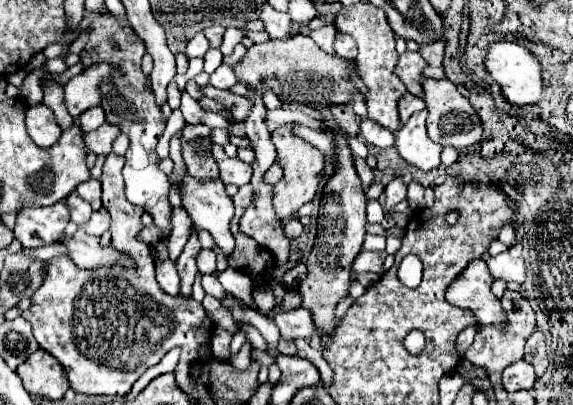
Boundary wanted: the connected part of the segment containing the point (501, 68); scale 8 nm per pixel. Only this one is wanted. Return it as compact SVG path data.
M494 41L486 47L484 67L492 75L492 79L500 85L502 95L512 105L534 105L542 97L542 69L540 61L522 45L512 41Z

